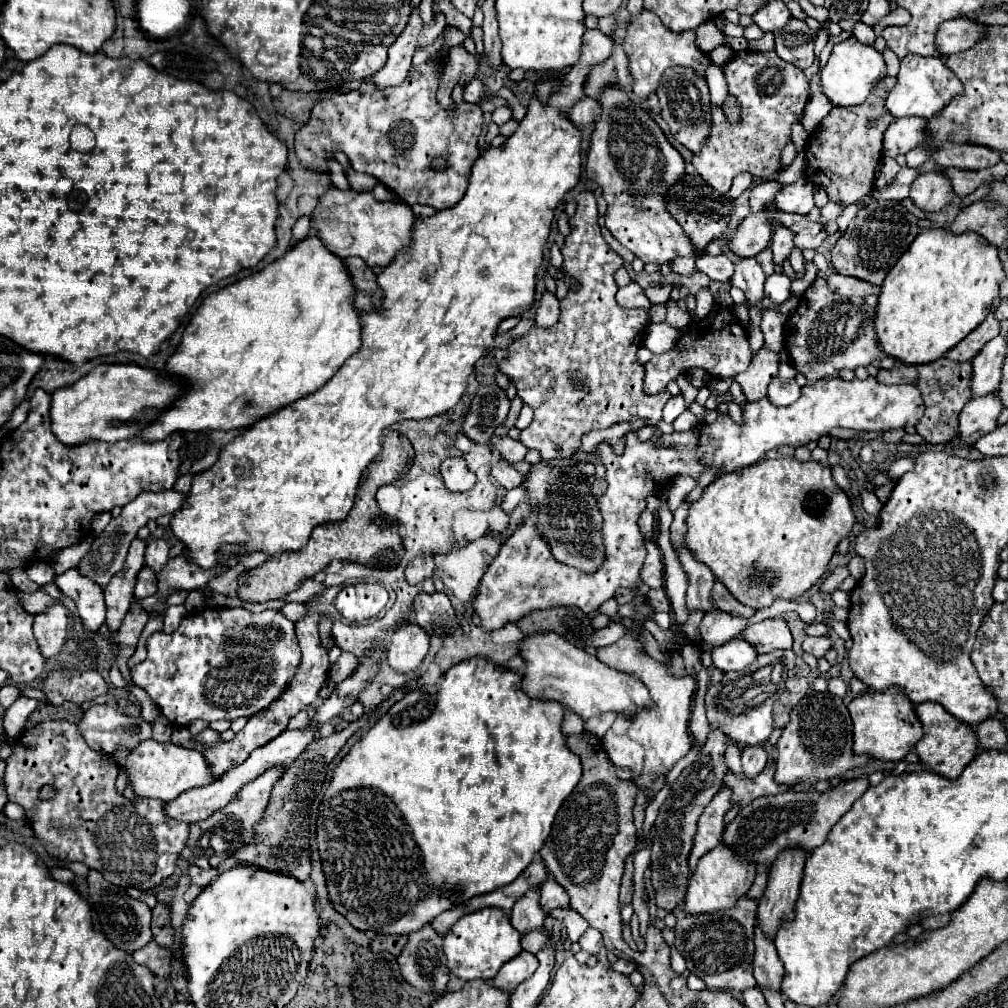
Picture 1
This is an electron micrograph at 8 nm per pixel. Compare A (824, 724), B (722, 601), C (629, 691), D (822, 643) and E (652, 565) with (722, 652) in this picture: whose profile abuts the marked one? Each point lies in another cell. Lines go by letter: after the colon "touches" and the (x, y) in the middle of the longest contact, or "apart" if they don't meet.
A: apart
B: apart
C: apart
D: apart
E: apart

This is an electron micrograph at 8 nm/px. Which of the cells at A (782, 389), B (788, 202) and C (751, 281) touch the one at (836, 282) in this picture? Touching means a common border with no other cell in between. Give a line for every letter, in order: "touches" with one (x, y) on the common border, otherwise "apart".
A: apart
B: apart
C: apart

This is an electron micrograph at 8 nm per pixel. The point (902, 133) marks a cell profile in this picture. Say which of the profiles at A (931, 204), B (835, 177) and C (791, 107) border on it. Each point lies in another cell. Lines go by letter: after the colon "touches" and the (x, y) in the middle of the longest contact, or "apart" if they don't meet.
A: apart
B: touches (883, 135)
C: apart

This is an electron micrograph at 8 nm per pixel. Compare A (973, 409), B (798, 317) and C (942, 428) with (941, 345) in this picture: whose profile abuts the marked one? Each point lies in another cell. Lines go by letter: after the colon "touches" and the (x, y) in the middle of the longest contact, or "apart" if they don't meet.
A: apart
B: touches (875, 335)
C: touches (923, 363)

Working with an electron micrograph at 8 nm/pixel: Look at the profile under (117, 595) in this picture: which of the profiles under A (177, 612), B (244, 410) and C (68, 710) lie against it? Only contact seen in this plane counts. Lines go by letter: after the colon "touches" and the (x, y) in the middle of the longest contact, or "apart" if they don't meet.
A: apart
B: apart
C: apart

